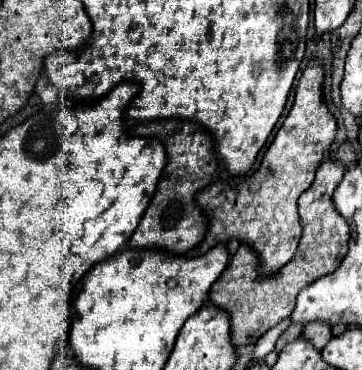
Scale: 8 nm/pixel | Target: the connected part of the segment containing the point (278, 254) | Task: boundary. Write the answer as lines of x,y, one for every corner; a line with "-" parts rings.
312,58
296,86
294,106
266,150
260,168
248,178
238,182
222,180
206,186
198,194
198,202
208,214
208,234
186,256
200,256
220,242
238,238
240,242
250,242
250,246
258,252
262,258
262,274
272,274
292,260
302,236
298,198
314,182
314,174
324,160
324,154
328,152
338,128
336,118
330,114
322,98
322,82
324,66
318,58

